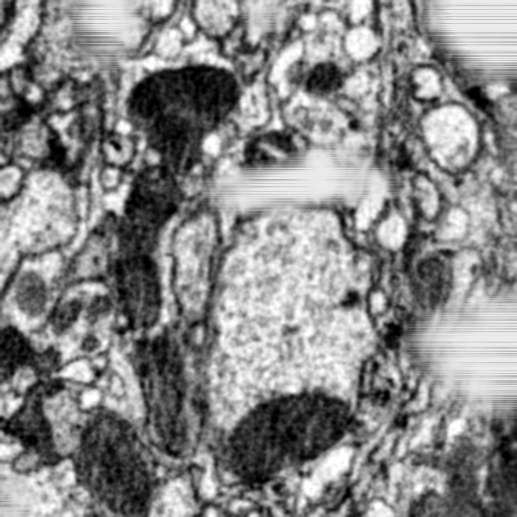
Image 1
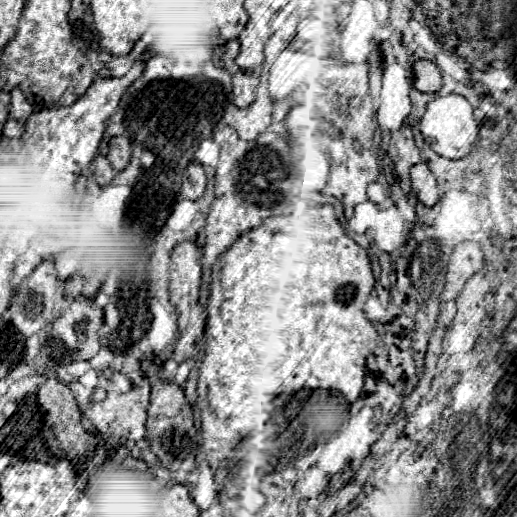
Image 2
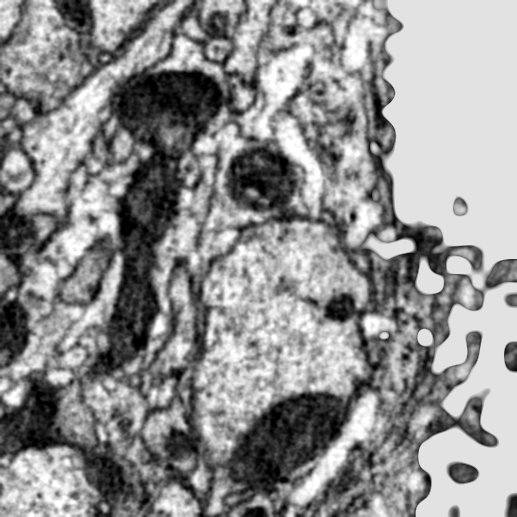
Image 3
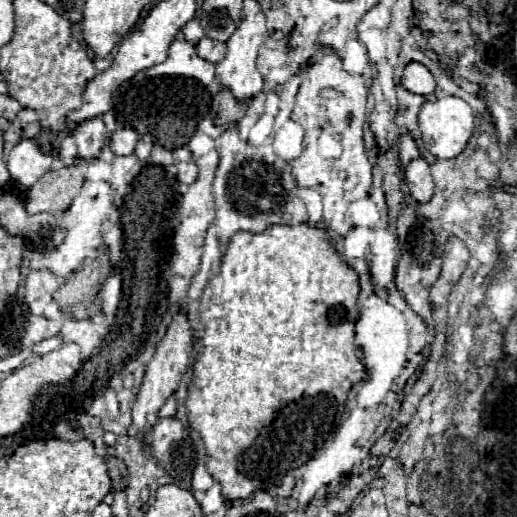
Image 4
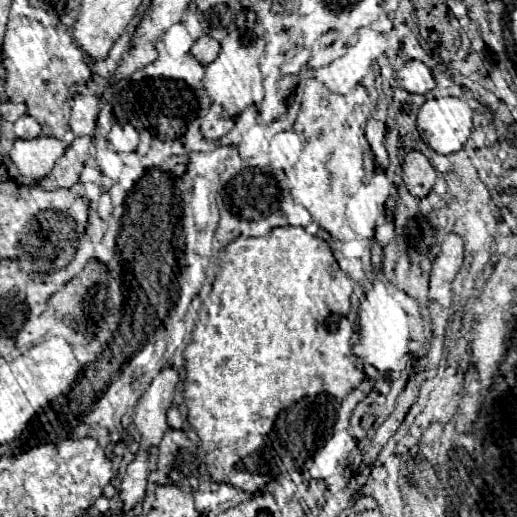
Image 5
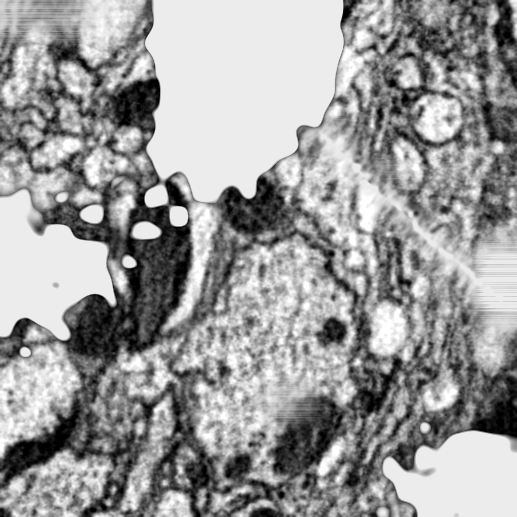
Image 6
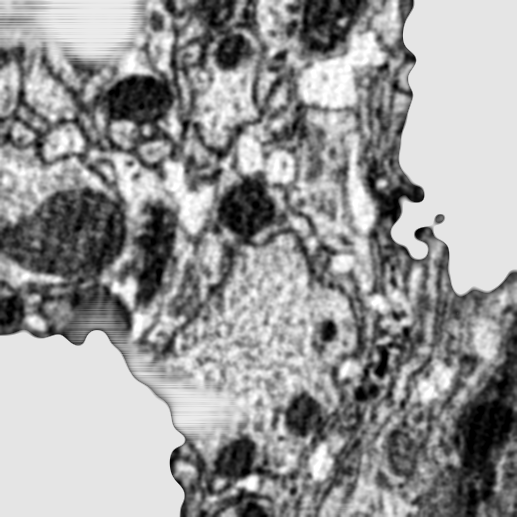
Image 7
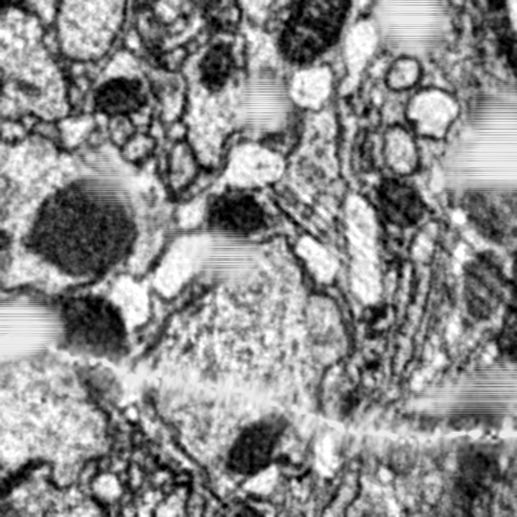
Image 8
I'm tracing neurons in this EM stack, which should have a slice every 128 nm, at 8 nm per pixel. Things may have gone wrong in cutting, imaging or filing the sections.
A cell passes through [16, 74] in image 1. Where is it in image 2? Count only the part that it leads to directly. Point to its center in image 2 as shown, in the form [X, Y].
[60, 145]

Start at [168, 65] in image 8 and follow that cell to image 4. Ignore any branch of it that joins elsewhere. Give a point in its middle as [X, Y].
[214, 52]

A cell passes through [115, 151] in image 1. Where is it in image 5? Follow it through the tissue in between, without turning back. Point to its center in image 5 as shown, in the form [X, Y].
[123, 138]

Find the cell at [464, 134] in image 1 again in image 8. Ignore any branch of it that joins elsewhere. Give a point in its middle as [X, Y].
[432, 112]

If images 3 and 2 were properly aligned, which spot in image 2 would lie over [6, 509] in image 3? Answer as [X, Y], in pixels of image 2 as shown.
[5, 516]

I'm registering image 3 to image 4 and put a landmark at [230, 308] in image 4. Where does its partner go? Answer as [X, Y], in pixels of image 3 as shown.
[230, 308]

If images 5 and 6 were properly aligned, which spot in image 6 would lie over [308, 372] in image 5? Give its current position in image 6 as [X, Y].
[313, 376]

